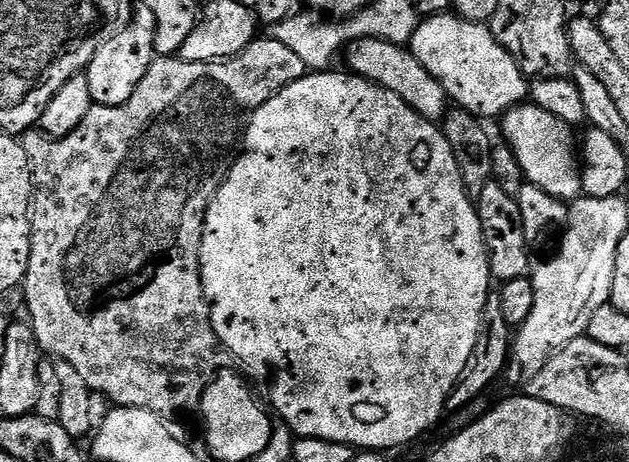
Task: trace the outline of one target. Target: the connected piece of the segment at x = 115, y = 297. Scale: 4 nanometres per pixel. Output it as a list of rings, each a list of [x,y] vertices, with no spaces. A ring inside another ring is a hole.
[[[267,35],[262,39],[256,39],[247,46],[243,52],[235,57],[229,57],[226,61],[180,61],[178,56],[159,57],[152,60],[149,71],[145,71],[145,79],[141,79],[141,83],[137,83],[137,91],[133,91],[133,95],[129,95],[129,99],[125,99],[125,103],[121,103],[117,107],[105,107],[104,105],[92,104],[90,111],[85,115],[85,119],[81,119],[81,123],[69,135],[52,139],[39,131],[28,131],[22,134],[21,140],[23,150],[31,164],[31,250],[29,251],[29,263],[27,264],[27,275],[23,279],[22,288],[24,291],[24,299],[26,301],[25,313],[28,313],[29,324],[35,333],[35,342],[39,344],[40,350],[48,358],[58,359],[60,362],[67,361],[67,369],[70,372],[81,375],[83,382],[91,389],[92,394],[108,397],[112,402],[112,406],[121,409],[144,409],[146,413],[154,413],[156,417],[166,418],[166,413],[183,413],[186,409],[192,411],[198,410],[202,401],[202,393],[220,370],[224,368],[224,354],[221,352],[219,336],[213,331],[211,319],[207,311],[207,303],[203,299],[203,274],[201,272],[201,254],[203,252],[203,220],[207,217],[207,210],[211,207],[211,198],[219,191],[221,178],[224,176],[225,170],[228,168],[229,161],[227,156],[231,152],[236,152],[237,146],[240,144],[241,138],[245,133],[245,126],[250,122],[253,114],[259,111],[262,105],[267,104],[270,97],[276,97],[282,89],[288,88],[295,81],[302,81],[306,78],[309,70],[305,63],[301,63],[293,51],[289,51],[289,47],[285,47],[283,43],[277,43]]]

